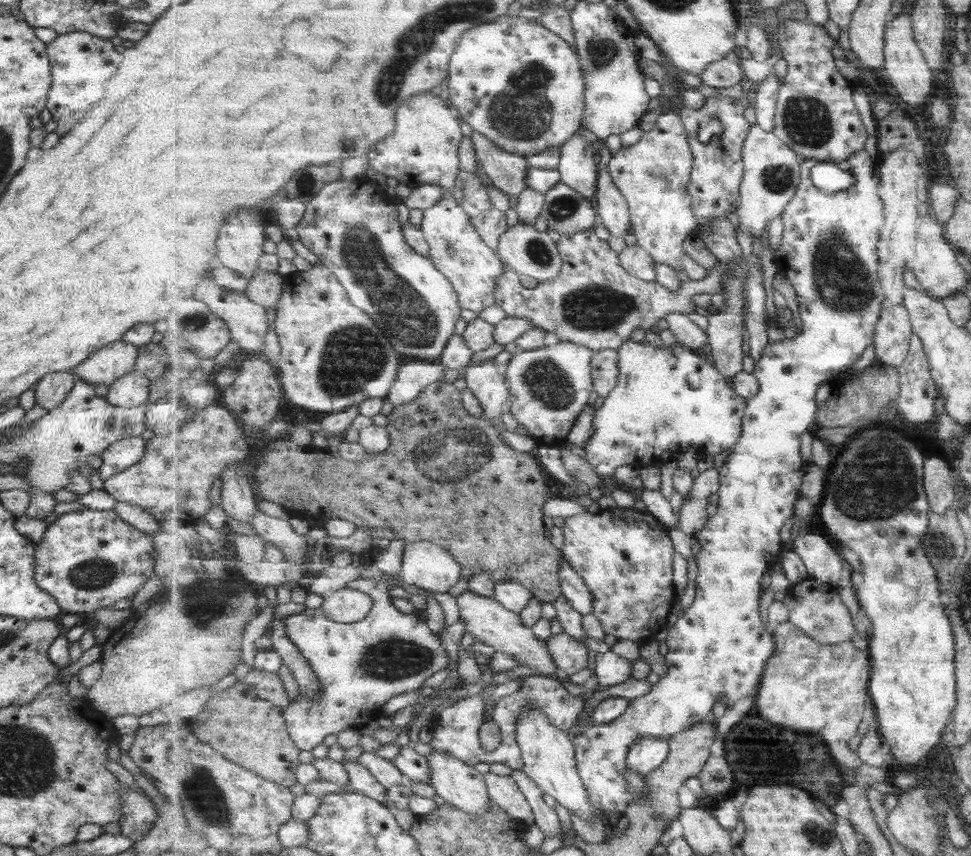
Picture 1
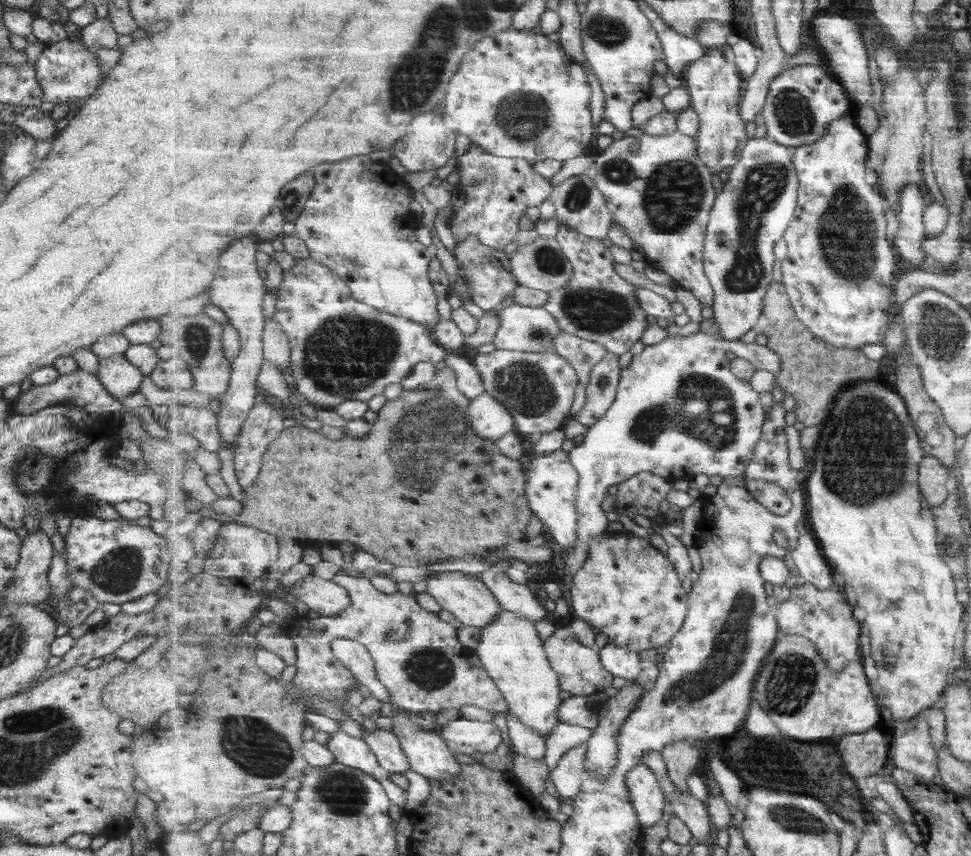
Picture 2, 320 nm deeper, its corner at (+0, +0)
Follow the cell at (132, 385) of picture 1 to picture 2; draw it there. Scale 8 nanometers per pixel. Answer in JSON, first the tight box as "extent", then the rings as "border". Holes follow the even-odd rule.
{"extent":[96,355,143,402],"border":[[[122,355],[98,358],[98,362],[96,377],[109,396],[121,402],[138,392],[143,374],[127,363]]]}

